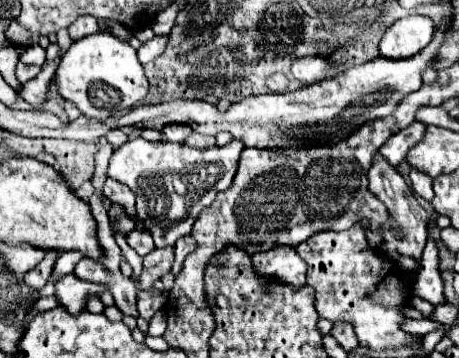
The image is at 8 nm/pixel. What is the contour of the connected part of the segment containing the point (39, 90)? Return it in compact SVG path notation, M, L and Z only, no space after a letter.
M60 49L57 58L55 58L53 62L43 64L41 72L37 74L37 78L29 80L27 84L23 84L23 86L19 88L17 94L19 94L21 98L25 98L25 102L29 102L31 106L41 106L41 102L45 102L45 92L47 92L47 88L49 88L49 82L51 82L51 78L53 78L53 72L55 72L57 66L59 66L61 56L63 56L63 54Z

